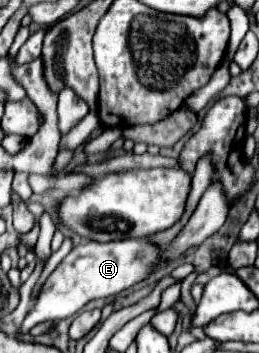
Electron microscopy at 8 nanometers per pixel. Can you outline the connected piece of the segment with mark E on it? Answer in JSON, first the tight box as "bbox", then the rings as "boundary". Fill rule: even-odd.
{"bbox":[20,240,158,332],"boundary":[[[116,240],[116,242],[82,242],[58,264],[58,268],[42,284],[32,310],[28,312],[20,332],[30,332],[44,320],[64,320],[74,316],[84,304],[94,298],[114,296],[132,284],[148,278],[156,270],[158,246],[150,240]]]}

